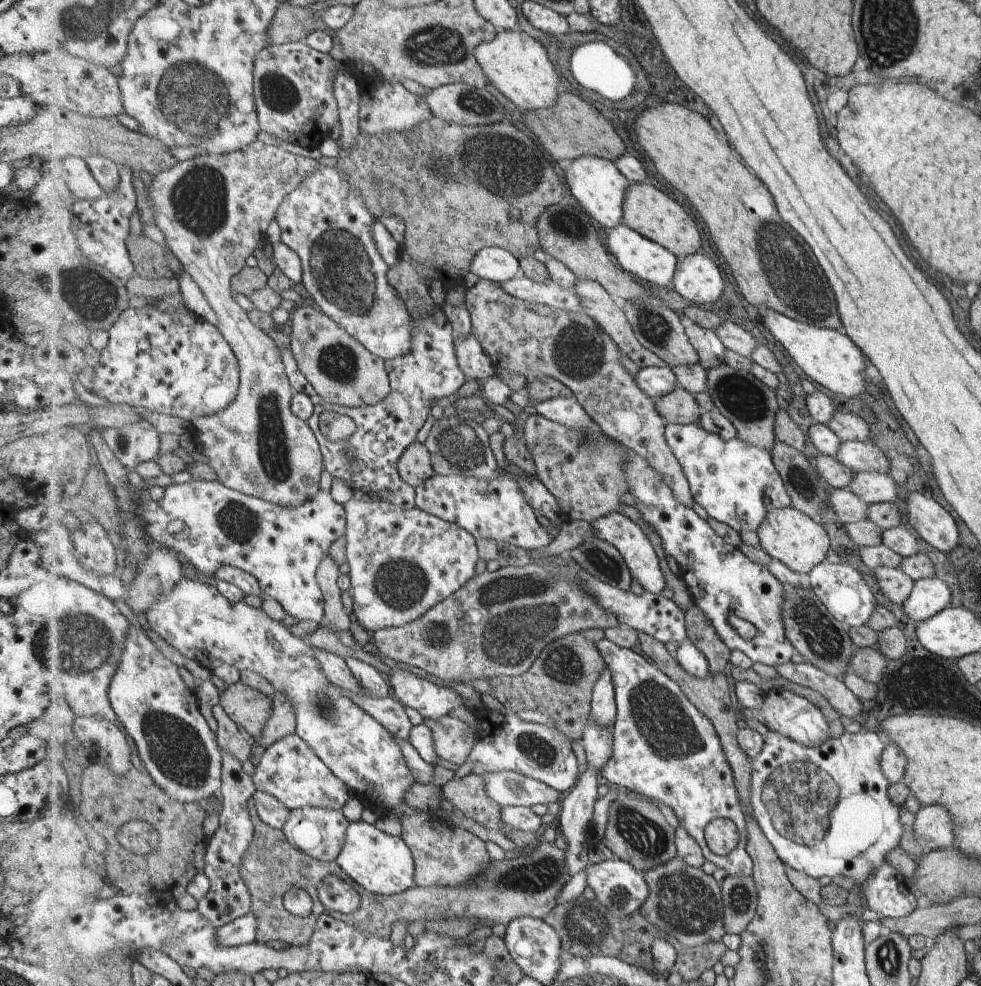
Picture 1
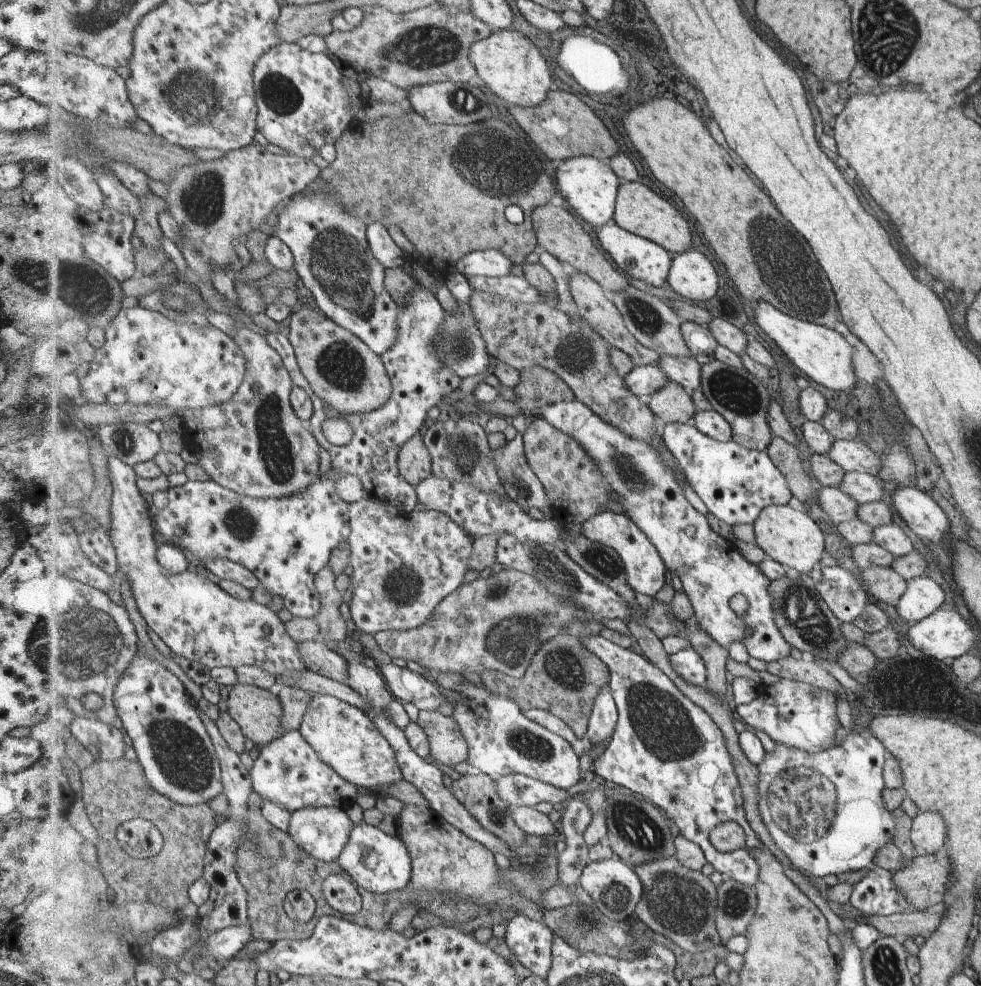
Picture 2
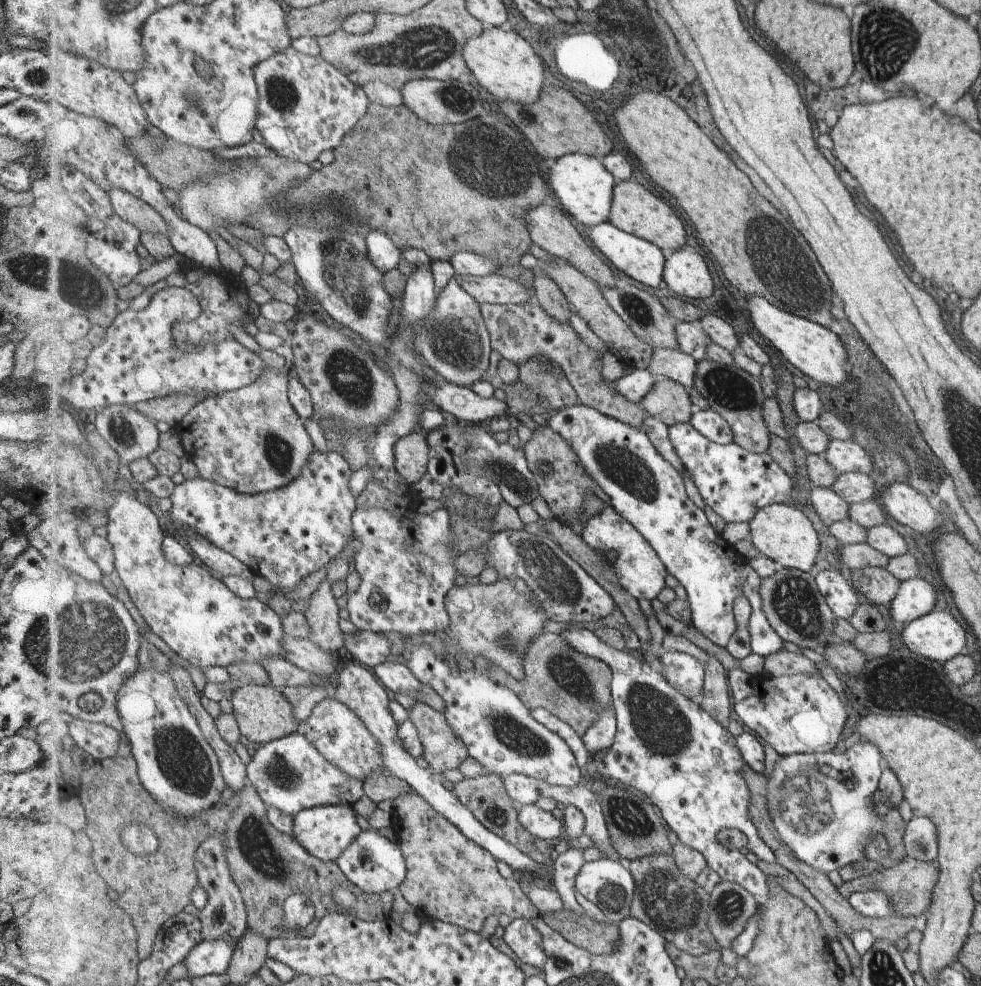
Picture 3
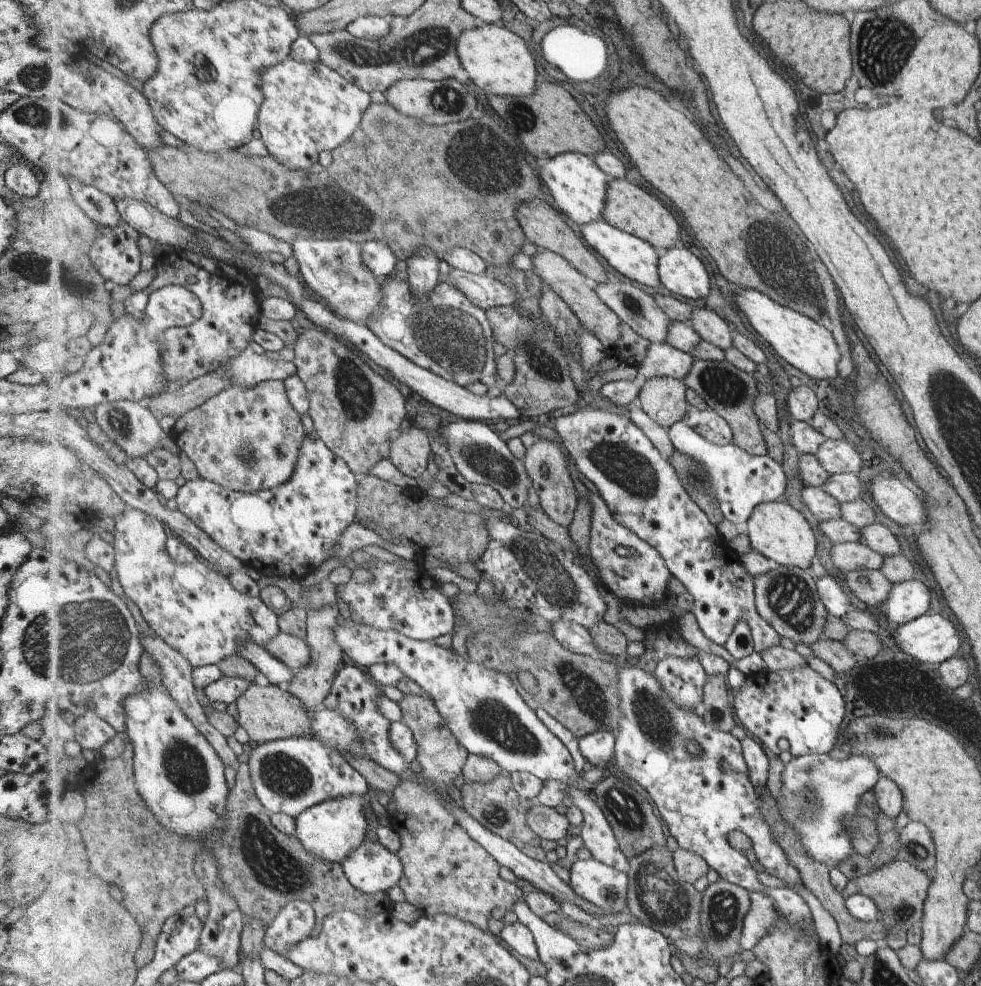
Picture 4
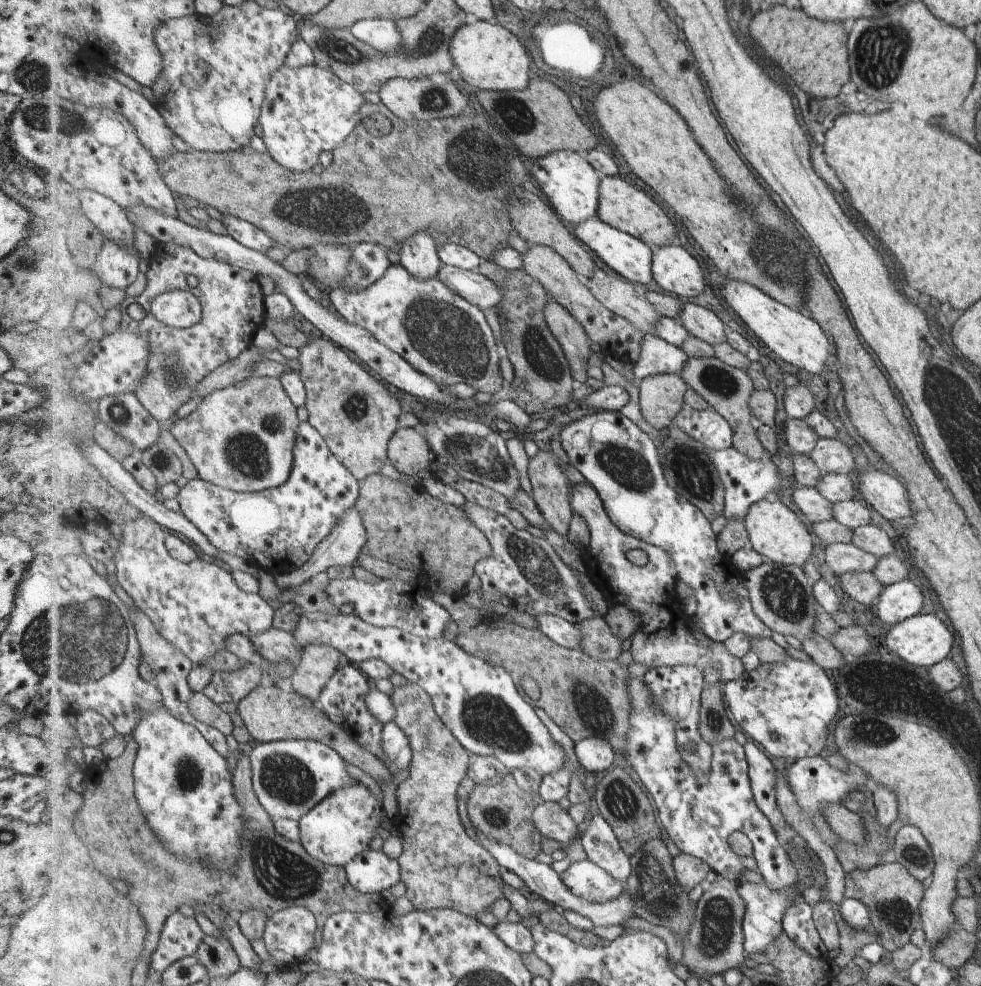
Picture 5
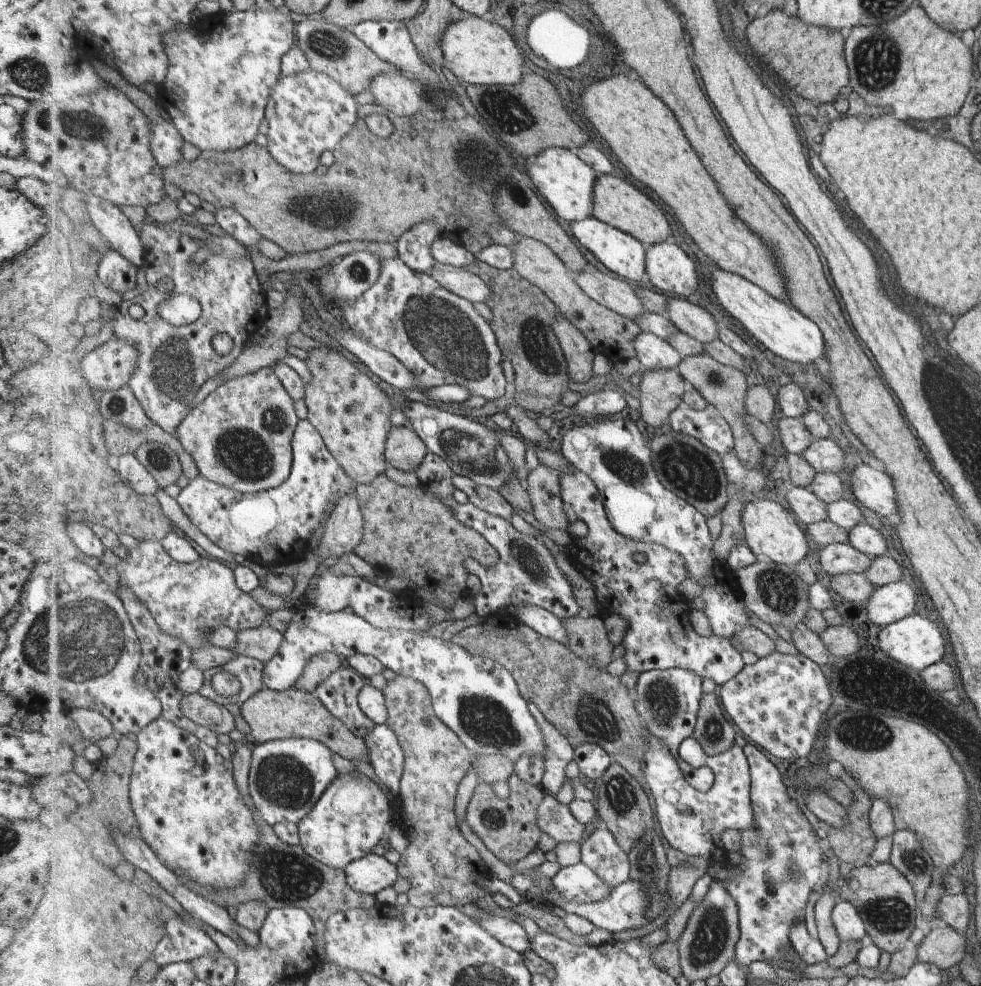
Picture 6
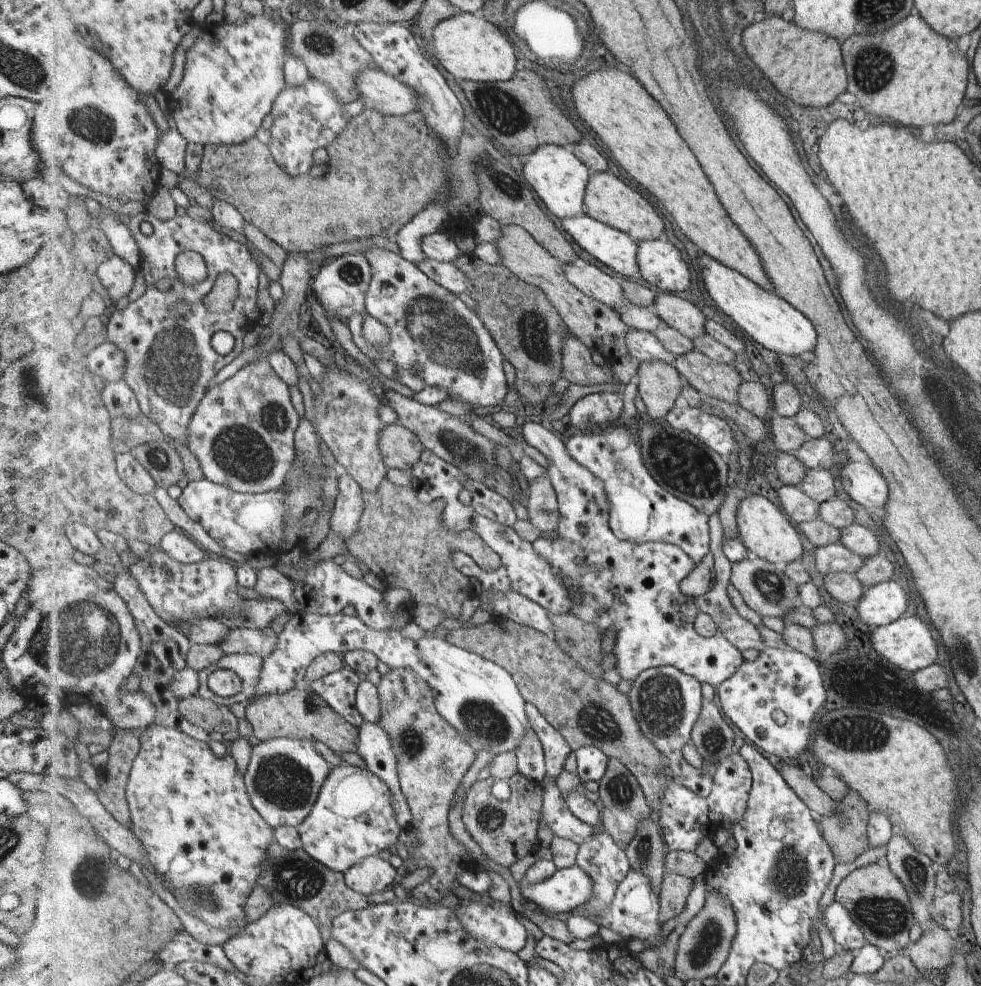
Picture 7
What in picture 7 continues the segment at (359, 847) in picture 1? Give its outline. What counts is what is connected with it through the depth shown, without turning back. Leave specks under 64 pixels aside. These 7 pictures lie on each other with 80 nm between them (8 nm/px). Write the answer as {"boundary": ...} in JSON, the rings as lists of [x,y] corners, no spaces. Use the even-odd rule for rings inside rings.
{"boundary":[[[375,855],[353,865],[346,872],[346,881],[354,891],[368,895],[391,888],[402,874],[391,862]]]}

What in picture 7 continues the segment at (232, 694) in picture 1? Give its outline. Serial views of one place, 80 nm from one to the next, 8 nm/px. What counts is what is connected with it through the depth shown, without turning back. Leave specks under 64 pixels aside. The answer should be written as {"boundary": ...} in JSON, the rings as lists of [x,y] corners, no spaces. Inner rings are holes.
{"boundary":[[[301,686],[285,694],[265,695],[245,706],[246,719],[253,726],[253,734],[260,741],[279,737],[307,738],[321,741],[336,754],[356,752],[360,728],[339,714],[320,694]]]}

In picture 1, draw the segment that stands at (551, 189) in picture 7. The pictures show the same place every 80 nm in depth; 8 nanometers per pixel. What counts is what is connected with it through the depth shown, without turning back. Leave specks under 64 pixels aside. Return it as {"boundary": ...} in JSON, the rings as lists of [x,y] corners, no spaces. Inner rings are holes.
{"boundary":[[[587,155],[564,164],[563,171],[572,196],[581,203],[593,220],[600,222],[606,229],[623,223],[624,202],[631,183],[613,161]]]}

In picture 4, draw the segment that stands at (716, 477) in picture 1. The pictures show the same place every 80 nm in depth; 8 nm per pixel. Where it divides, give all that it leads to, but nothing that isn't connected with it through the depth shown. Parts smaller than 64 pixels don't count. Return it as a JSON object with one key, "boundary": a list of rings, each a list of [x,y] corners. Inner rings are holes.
{"boundary":[[[679,421],[667,431],[674,449],[692,456],[706,466],[710,474],[708,483],[716,494],[721,510],[725,518],[736,526],[745,528],[753,511],[760,504],[784,500],[787,476],[781,463],[771,455],[755,456],[733,443],[725,446],[710,443],[683,421]]]}

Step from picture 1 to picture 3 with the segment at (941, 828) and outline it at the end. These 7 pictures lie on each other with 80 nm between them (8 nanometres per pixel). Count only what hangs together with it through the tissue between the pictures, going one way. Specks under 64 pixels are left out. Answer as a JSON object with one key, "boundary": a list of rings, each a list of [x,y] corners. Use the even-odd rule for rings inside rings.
{"boundary":[[[913,817],[906,822],[902,843],[907,857],[935,862],[937,856],[937,830],[928,818]]]}

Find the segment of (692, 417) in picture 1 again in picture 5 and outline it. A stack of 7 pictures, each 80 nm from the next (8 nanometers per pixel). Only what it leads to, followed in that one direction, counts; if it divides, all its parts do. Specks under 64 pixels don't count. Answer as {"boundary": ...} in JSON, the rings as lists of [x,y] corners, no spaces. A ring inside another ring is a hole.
{"boundary":[[[679,373],[653,375],[642,380],[639,405],[644,420],[657,430],[671,428],[685,404],[688,382]]]}

